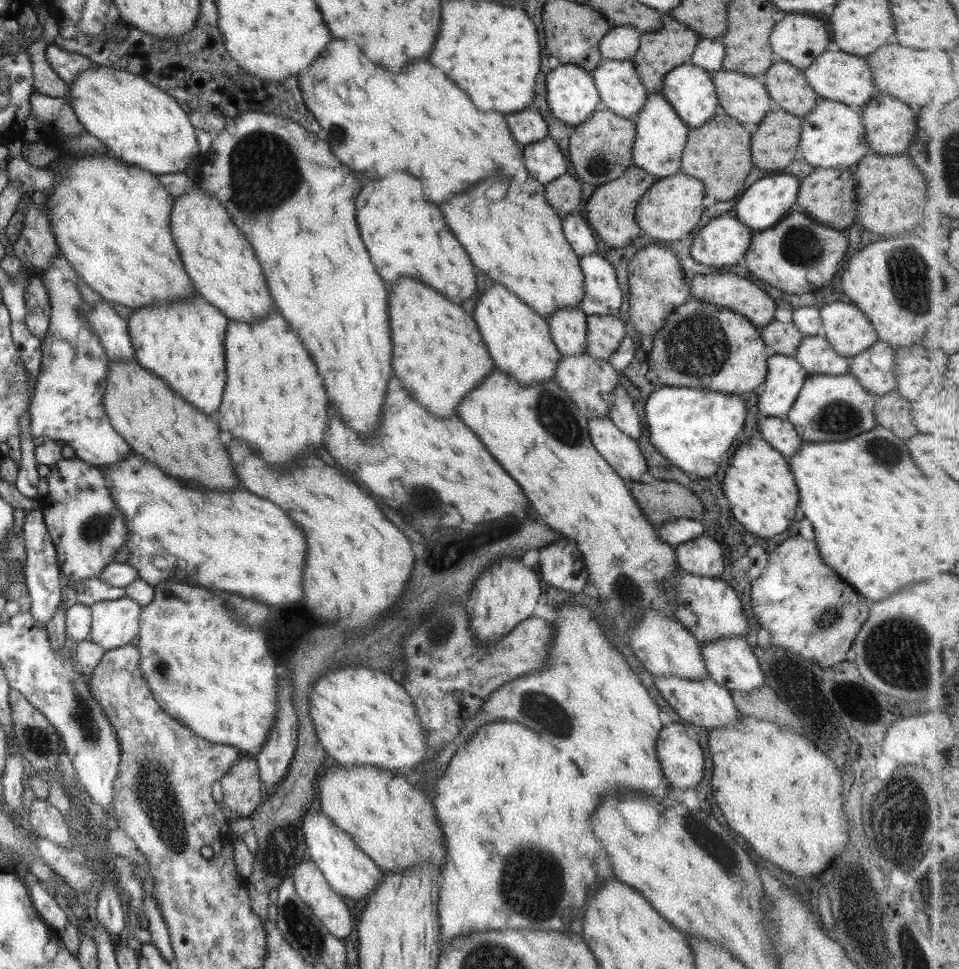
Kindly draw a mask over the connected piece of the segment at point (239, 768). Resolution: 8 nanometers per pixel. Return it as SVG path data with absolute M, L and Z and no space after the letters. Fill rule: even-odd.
M253 757L235 761L220 779L222 802L233 816L249 817L262 802L259 774Z

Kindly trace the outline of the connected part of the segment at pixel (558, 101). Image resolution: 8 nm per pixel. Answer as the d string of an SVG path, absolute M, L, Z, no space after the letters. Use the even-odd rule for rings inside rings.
M577 65L557 66L547 74L545 84L551 114L571 127L585 122L600 102L590 73Z

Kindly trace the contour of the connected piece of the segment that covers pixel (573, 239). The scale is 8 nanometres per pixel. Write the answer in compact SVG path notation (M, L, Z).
M572 212L565 218L560 218L560 223L566 242L578 257L595 252L595 248L593 248L594 233L585 218Z

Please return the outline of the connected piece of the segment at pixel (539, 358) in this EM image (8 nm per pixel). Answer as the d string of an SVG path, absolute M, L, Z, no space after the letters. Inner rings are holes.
M482 279L480 286L482 291L472 317L494 368L509 378L515 378L521 386L553 379L560 354L551 340L547 321L501 284Z

